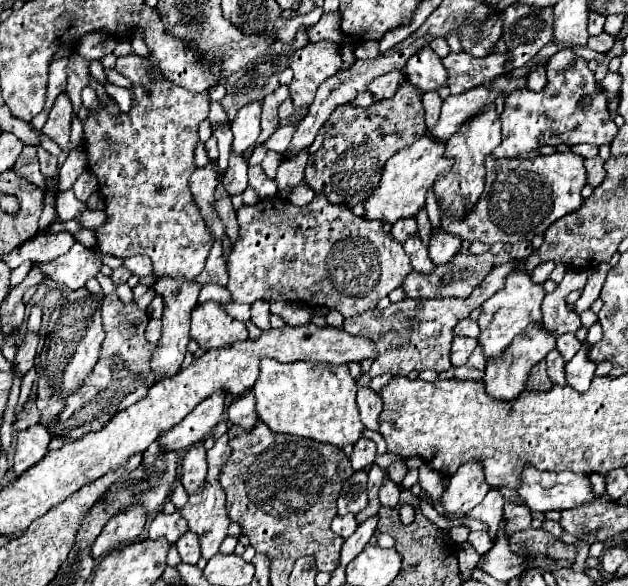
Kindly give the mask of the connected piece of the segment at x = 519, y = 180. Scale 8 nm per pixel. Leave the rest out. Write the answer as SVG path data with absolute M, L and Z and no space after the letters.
M555 152L535 160L499 160L489 156L485 168L485 190L477 206L463 218L457 218L455 214L441 218L443 230L461 240L477 240L485 244L515 244L519 240L531 240L535 234L543 234L555 220L583 204L581 190L587 184L587 174L583 158L573 152Z

